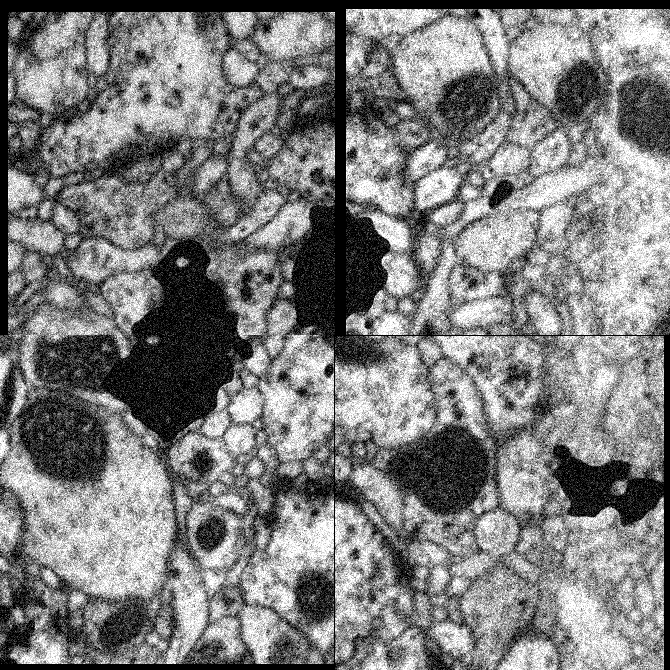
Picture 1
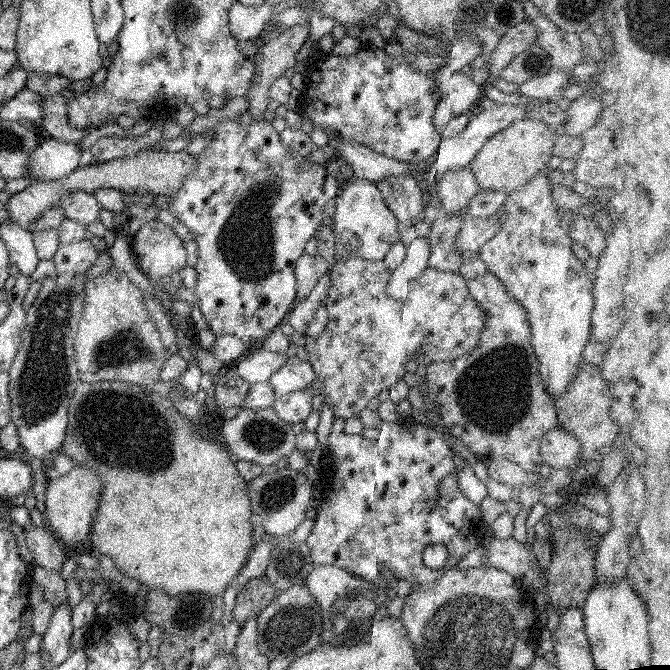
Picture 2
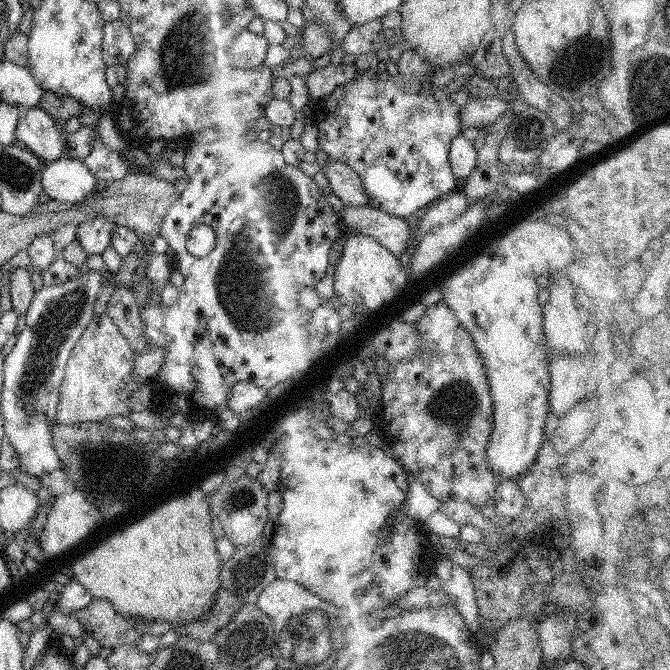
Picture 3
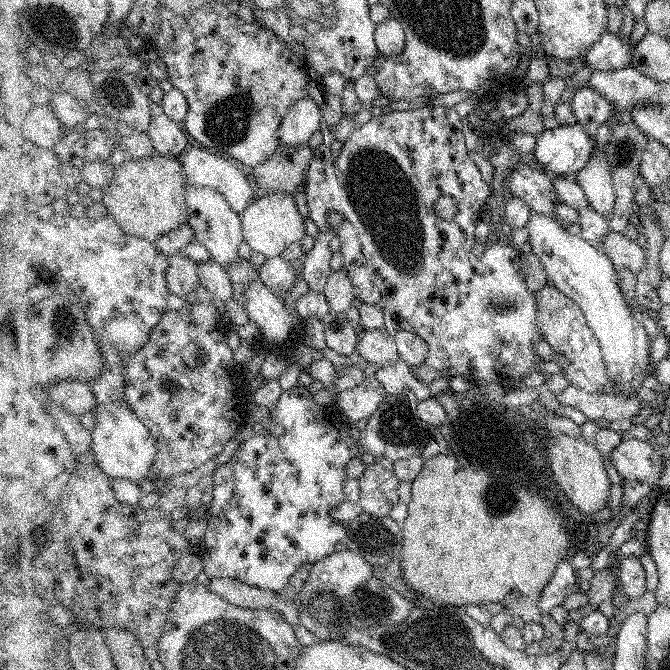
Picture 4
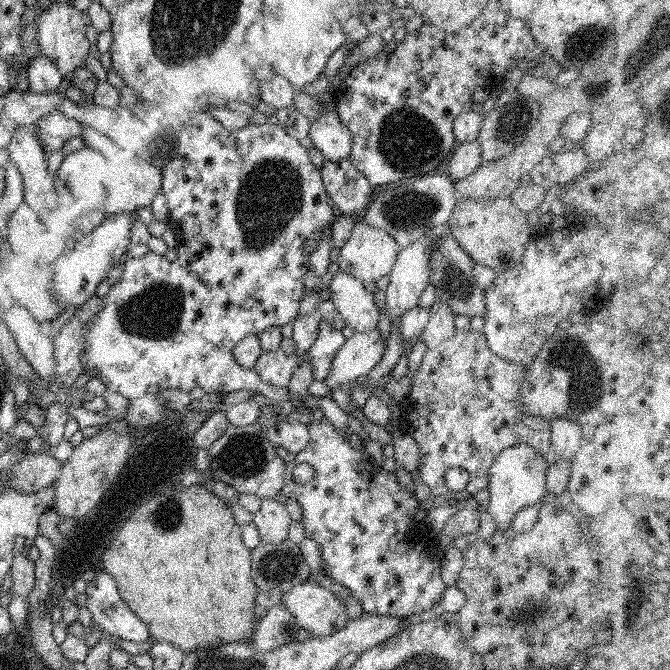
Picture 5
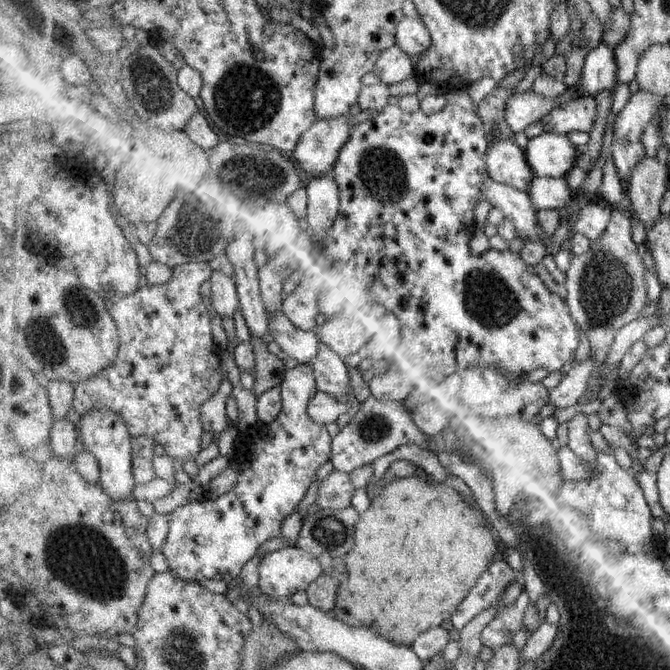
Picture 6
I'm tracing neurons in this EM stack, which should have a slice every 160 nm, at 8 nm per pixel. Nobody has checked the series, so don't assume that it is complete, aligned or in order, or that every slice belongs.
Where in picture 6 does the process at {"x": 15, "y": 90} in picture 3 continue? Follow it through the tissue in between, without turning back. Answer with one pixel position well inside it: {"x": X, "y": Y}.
{"x": 598, "y": 74}

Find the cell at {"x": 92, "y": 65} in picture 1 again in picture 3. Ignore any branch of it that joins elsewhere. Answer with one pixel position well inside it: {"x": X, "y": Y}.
{"x": 119, "y": 46}

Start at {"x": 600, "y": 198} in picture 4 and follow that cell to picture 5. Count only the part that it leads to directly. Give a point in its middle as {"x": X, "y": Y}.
{"x": 40, "y": 189}

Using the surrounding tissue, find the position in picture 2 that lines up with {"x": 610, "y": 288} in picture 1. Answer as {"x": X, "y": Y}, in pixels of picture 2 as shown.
{"x": 634, "y": 186}

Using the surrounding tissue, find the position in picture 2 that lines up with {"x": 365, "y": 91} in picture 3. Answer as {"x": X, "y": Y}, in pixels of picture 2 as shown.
{"x": 360, "y": 51}

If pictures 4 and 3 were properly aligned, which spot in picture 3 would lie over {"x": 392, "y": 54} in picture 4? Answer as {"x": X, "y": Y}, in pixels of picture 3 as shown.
{"x": 250, "y": 70}

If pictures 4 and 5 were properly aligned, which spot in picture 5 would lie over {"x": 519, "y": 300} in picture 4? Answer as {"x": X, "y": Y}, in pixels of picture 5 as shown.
{"x": 130, "y": 312}

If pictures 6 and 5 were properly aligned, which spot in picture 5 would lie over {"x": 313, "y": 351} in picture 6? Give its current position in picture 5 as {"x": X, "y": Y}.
{"x": 316, "y": 384}

